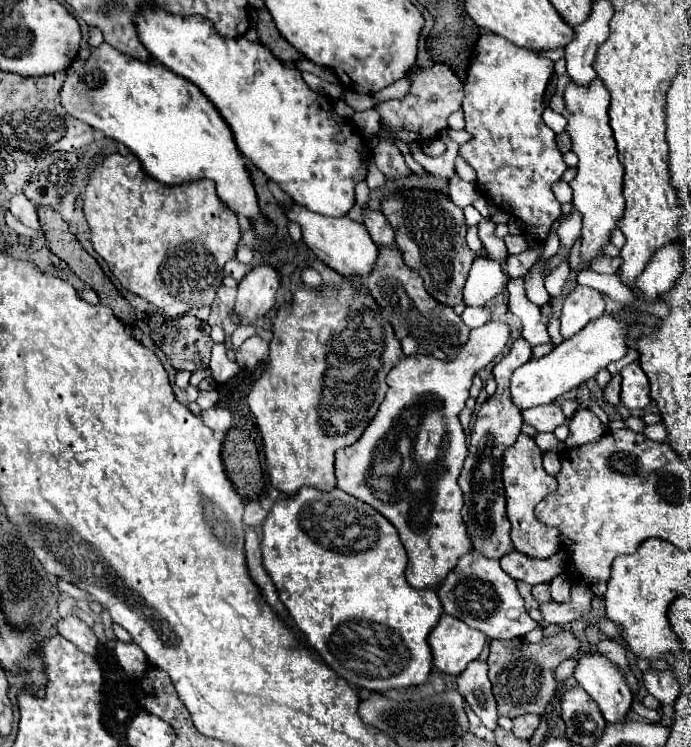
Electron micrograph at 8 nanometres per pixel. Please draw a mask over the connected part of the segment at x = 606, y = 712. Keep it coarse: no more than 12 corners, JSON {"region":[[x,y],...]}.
{"region":[[580,654],[574,678],[608,724],[626,722],[632,694],[604,654]]}

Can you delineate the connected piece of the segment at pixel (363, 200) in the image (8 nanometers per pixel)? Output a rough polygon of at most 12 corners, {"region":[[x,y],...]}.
{"region":[[366,180],[355,188],[356,202],[368,208],[370,188]]}

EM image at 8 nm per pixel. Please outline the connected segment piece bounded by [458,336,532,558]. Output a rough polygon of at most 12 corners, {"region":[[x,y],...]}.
{"region":[[520,336],[494,366],[458,478],[474,550],[514,550],[500,460],[522,414],[510,376],[532,358]]}

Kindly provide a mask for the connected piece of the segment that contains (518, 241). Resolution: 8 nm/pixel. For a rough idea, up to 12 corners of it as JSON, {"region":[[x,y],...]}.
{"region":[[524,236],[504,238],[508,254],[520,254],[530,248]]}

